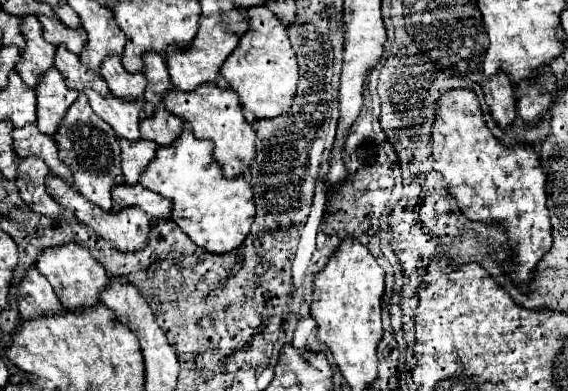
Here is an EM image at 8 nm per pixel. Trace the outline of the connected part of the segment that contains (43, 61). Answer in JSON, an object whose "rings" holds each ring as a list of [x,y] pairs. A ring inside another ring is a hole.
{"rings":[[[23,17],[21,19],[21,33],[25,37],[25,49],[21,51],[21,61],[17,63],[17,73],[21,79],[35,89],[39,75],[53,67],[55,59],[55,45],[49,45],[43,39],[43,29],[37,17]]]}

